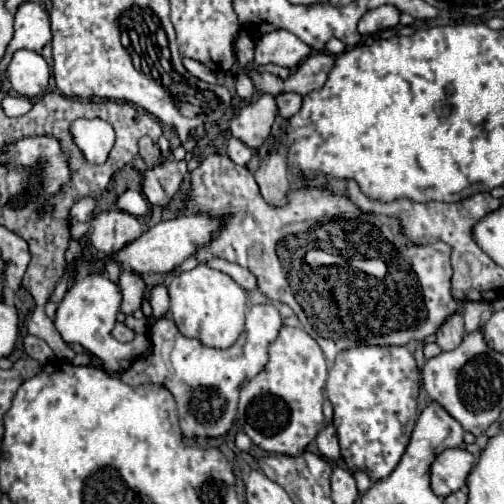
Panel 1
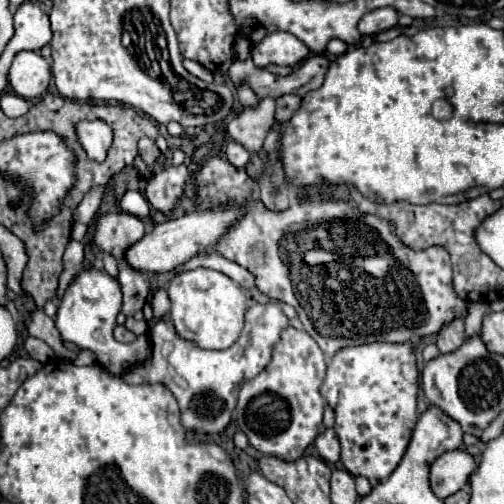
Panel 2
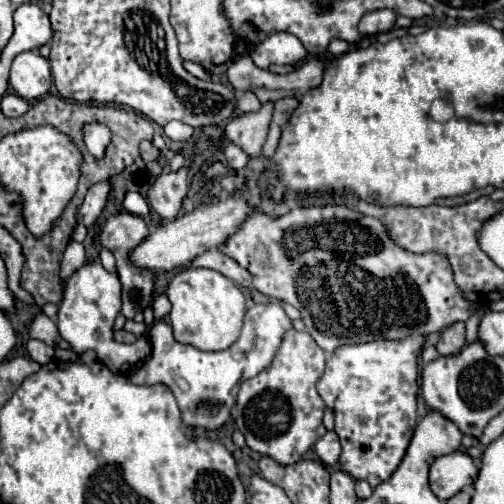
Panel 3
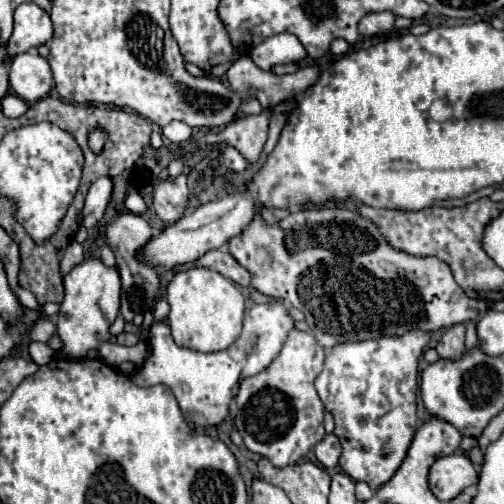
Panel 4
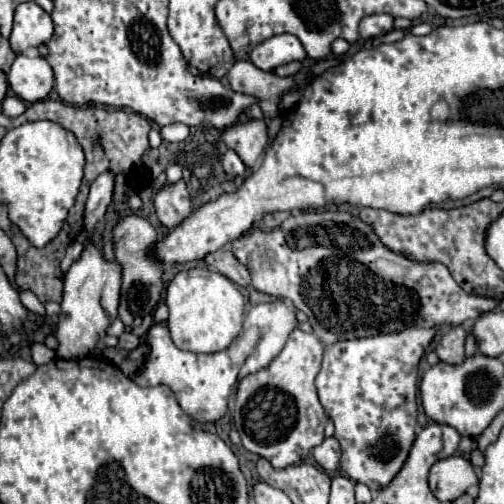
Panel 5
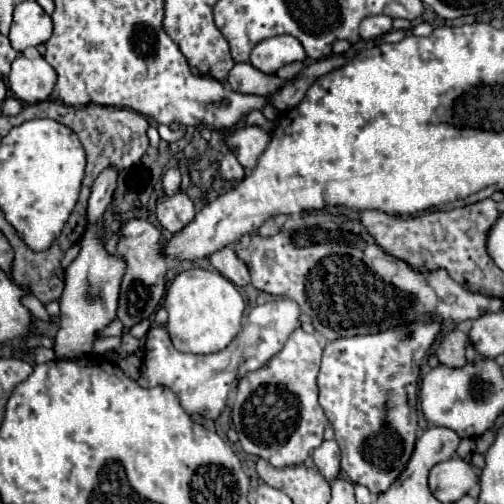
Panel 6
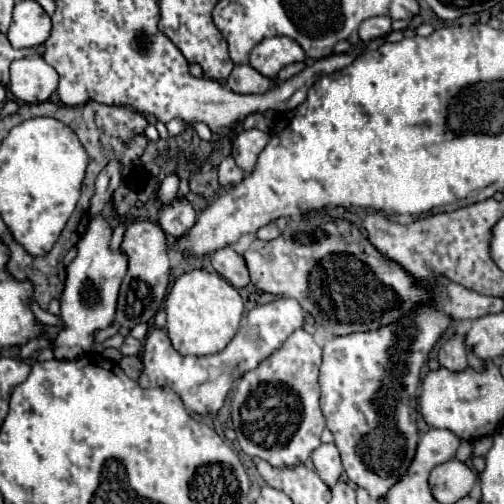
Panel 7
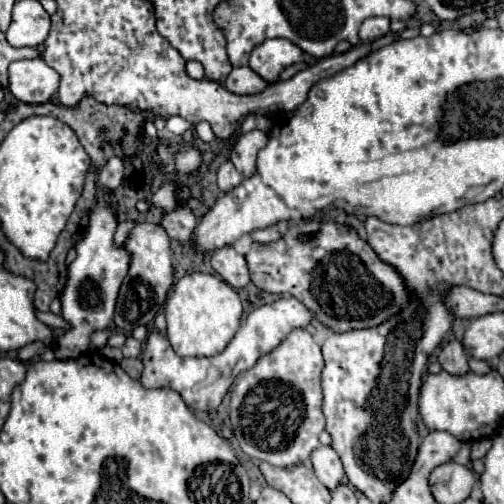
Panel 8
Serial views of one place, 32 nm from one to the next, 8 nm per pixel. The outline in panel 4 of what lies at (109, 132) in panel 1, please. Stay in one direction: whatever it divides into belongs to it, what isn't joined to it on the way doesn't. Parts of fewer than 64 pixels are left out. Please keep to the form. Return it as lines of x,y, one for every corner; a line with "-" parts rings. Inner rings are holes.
92,128
92,130
88,132
88,146
90,146
90,150
96,152
96,154
102,152
106,140
108,140
108,132
106,132
104,128

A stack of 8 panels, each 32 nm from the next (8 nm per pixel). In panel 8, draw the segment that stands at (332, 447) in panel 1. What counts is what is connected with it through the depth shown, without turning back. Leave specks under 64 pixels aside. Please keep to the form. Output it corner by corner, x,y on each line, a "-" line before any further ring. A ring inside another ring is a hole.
320,446
320,448
316,448
312,452
310,460
314,464
318,480
328,490
334,490
340,484
340,480
344,478
344,468
342,468
340,458
336,456
336,450
332,446

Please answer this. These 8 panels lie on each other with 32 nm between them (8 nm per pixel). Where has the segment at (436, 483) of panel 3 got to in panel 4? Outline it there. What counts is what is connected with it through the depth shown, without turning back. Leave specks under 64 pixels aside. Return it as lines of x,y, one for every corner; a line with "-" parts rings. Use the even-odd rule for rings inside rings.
466,454
438,458
430,468
430,490
442,502
458,496
466,486
478,482
478,472

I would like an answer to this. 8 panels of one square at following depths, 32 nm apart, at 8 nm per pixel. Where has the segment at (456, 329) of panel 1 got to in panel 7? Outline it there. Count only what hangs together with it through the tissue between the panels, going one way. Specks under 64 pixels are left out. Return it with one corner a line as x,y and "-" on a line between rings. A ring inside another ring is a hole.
452,334
442,348
438,350
438,362
440,366
448,370
464,370
468,366
466,362
466,344
462,334

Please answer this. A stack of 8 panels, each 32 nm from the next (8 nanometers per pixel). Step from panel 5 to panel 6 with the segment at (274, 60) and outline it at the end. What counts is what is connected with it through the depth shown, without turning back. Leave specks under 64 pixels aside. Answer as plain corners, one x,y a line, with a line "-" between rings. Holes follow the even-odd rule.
284,34
262,40
250,54
250,62
266,74
274,74
280,66
304,58
306,52
302,44
294,36
284,36

